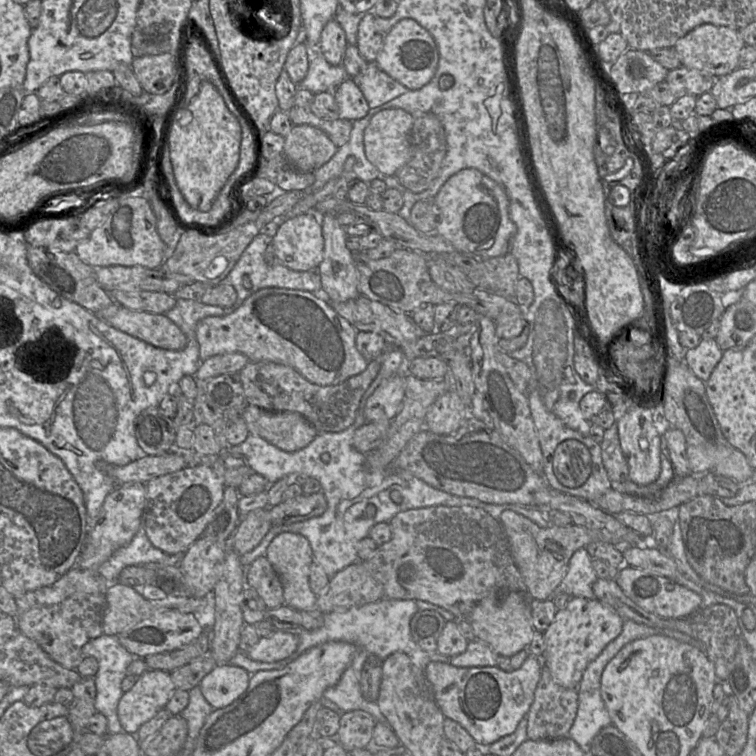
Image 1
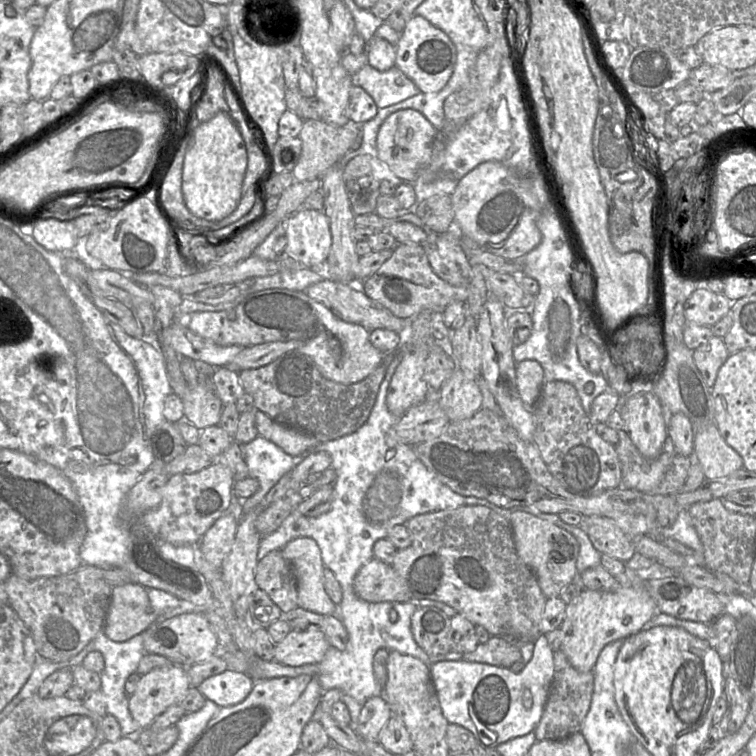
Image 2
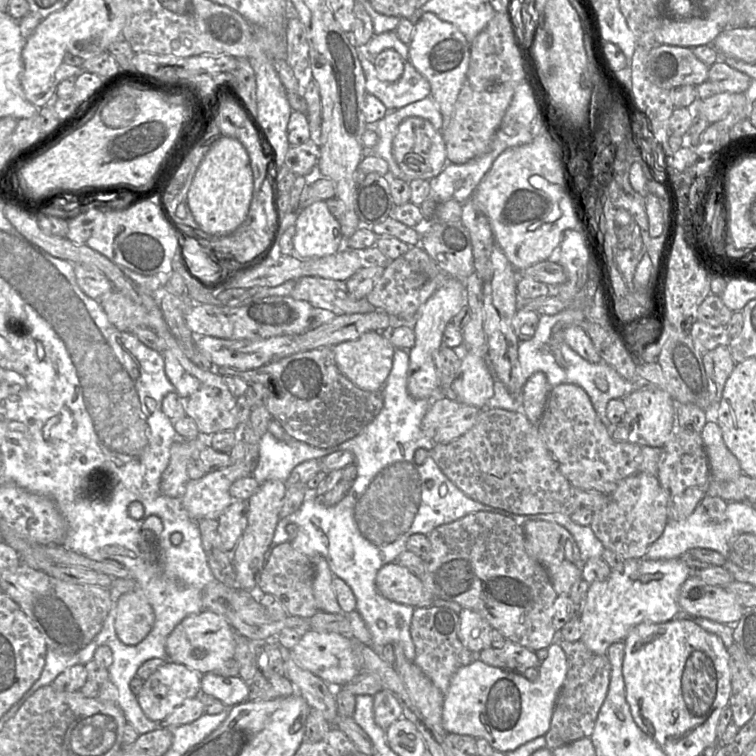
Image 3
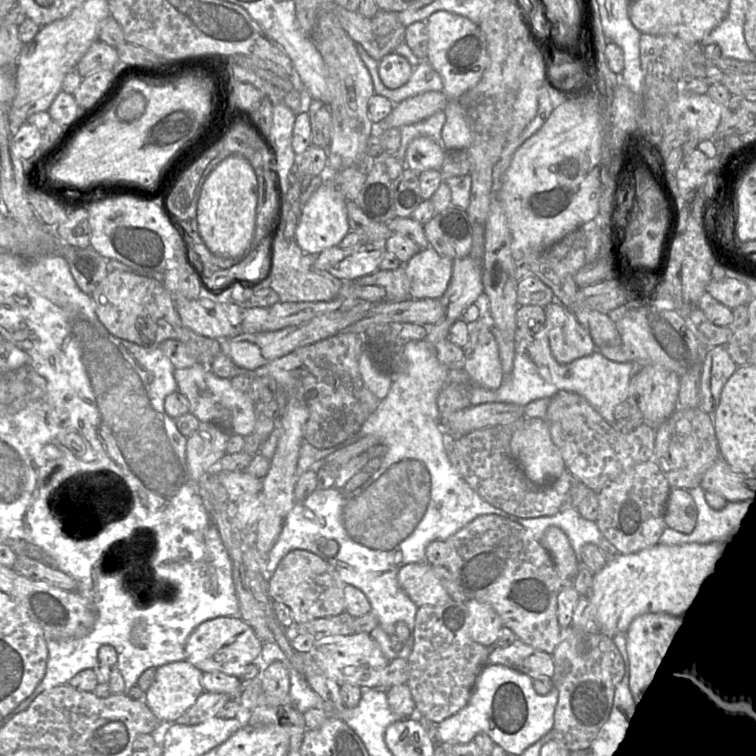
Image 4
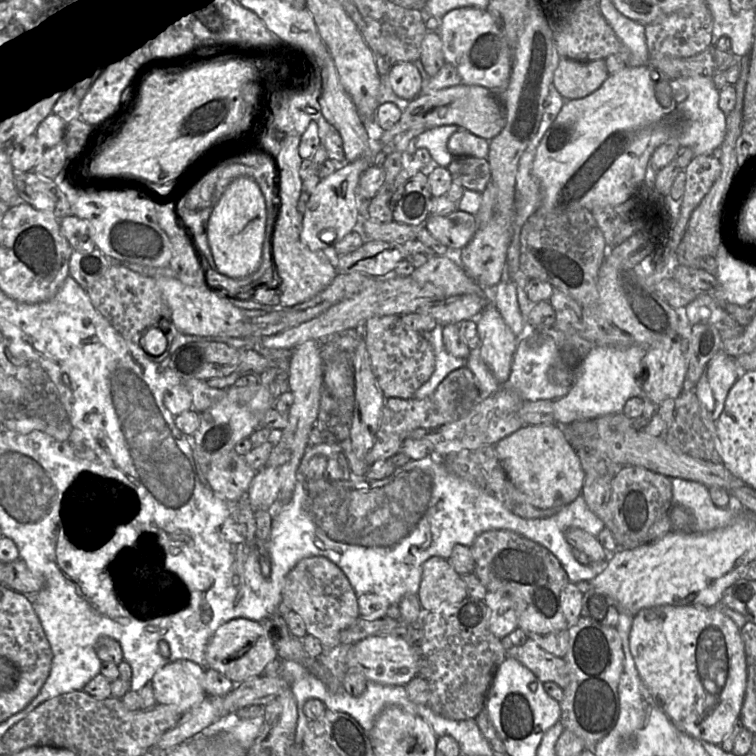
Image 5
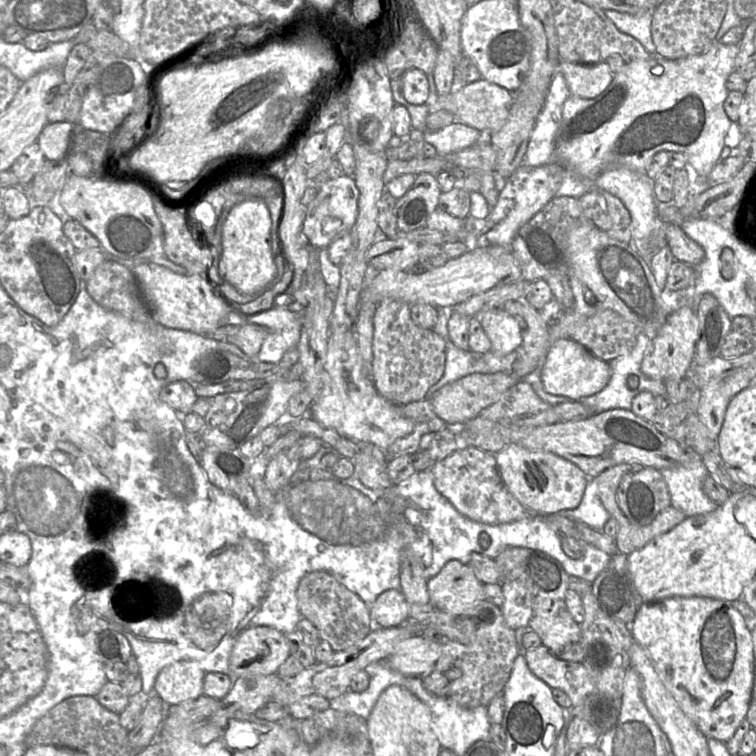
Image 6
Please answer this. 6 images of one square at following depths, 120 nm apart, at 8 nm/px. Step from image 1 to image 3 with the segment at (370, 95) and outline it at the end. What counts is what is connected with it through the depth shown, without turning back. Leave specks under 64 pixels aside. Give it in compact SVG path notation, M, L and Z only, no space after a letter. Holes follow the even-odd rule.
M355 45L366 79L367 93L377 97L389 111L431 96L428 80L409 62L405 61L404 71L395 82L379 79L375 65L367 58L367 45Z

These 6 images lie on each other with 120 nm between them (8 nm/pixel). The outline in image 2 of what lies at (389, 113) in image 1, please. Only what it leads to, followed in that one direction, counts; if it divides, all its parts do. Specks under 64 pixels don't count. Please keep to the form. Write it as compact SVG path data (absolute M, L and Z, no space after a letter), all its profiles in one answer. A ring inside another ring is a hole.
M401 109L390 114L381 124L376 145L378 158L404 182L413 182L420 171L429 163L437 130L418 111Z

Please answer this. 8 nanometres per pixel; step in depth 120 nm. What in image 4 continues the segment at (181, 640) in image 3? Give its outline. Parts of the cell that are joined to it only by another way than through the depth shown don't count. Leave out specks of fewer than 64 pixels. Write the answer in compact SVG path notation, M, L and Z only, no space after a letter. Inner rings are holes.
M217 616L204 620L191 631L185 645L185 660L202 673L221 672L238 676L244 667L258 660L262 645L252 627L239 616Z

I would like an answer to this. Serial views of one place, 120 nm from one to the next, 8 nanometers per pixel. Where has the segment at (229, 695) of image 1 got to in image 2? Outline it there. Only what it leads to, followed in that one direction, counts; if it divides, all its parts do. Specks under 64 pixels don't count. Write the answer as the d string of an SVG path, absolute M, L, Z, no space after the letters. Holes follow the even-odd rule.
M227 669L203 680L198 690L219 707L233 706L243 701L253 688L253 679L243 672Z

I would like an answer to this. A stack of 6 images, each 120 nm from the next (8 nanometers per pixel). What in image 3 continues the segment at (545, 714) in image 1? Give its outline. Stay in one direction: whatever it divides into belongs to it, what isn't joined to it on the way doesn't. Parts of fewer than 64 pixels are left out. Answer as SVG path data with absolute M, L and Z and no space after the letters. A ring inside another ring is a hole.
M557 638L557 643L566 655L567 673L558 692L550 728L544 735L546 747L550 749L591 736L599 710L608 692L611 675L611 664L606 654L599 655L591 652L581 641L568 642Z

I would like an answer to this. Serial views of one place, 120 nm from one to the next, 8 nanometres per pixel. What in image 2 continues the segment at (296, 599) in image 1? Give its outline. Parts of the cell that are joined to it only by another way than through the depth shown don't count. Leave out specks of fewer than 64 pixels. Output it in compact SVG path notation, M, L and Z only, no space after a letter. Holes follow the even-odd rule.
M299 537L288 542L281 552L295 573L298 607L324 616L337 615L338 606L324 588L325 566L317 543L309 537Z

